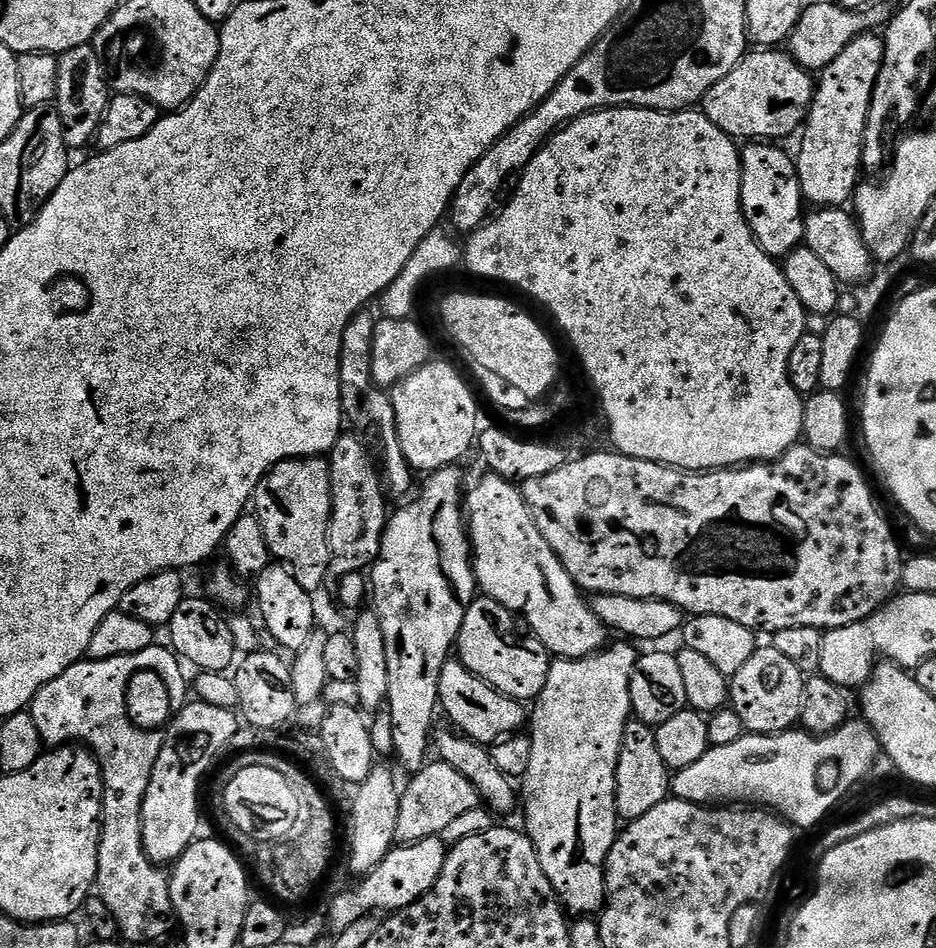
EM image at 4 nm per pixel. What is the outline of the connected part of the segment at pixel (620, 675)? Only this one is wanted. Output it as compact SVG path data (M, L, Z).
M609 643L603 650L592 656L584 656L581 660L553 659L546 686L542 686L542 694L536 697L530 708L530 735L532 737L532 749L530 750L530 767L522 778L522 812L524 808L524 824L526 835L532 839L534 850L538 854L538 862L542 862L542 874L550 878L550 886L554 886L560 903L572 914L596 914L605 907L606 893L604 891L604 863L614 846L618 835L618 817L616 815L616 771L618 770L618 758L620 757L620 743L622 734L626 730L628 721L633 715L632 699L630 698L630 678L634 674L634 666L638 659L638 652L631 648L631 643Z

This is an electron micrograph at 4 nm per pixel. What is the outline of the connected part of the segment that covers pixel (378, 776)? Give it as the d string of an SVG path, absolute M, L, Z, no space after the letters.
M377 763L369 777L355 789L352 813L348 816L348 844L352 847L348 852L348 868L356 878L373 872L396 844L401 789L398 784L396 788L395 774L382 763Z

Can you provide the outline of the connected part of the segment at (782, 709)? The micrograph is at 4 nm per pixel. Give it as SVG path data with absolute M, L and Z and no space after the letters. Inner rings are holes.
M770 646L757 647L756 653L730 677L730 708L741 719L745 733L773 736L797 727L804 705L805 673Z

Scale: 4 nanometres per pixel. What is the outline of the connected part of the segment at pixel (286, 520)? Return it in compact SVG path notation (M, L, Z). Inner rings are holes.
M327 459L283 460L275 464L256 487L254 514L262 522L266 546L273 561L291 569L298 585L311 594L318 593L328 576L328 527L331 513L332 487Z

